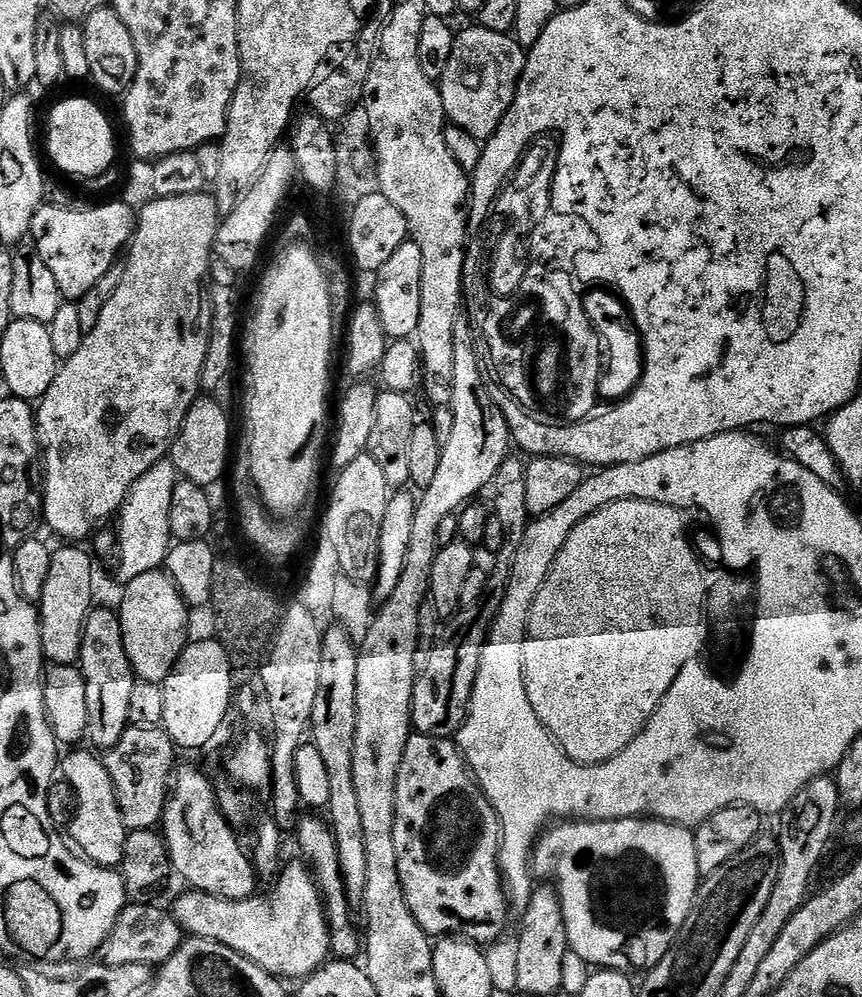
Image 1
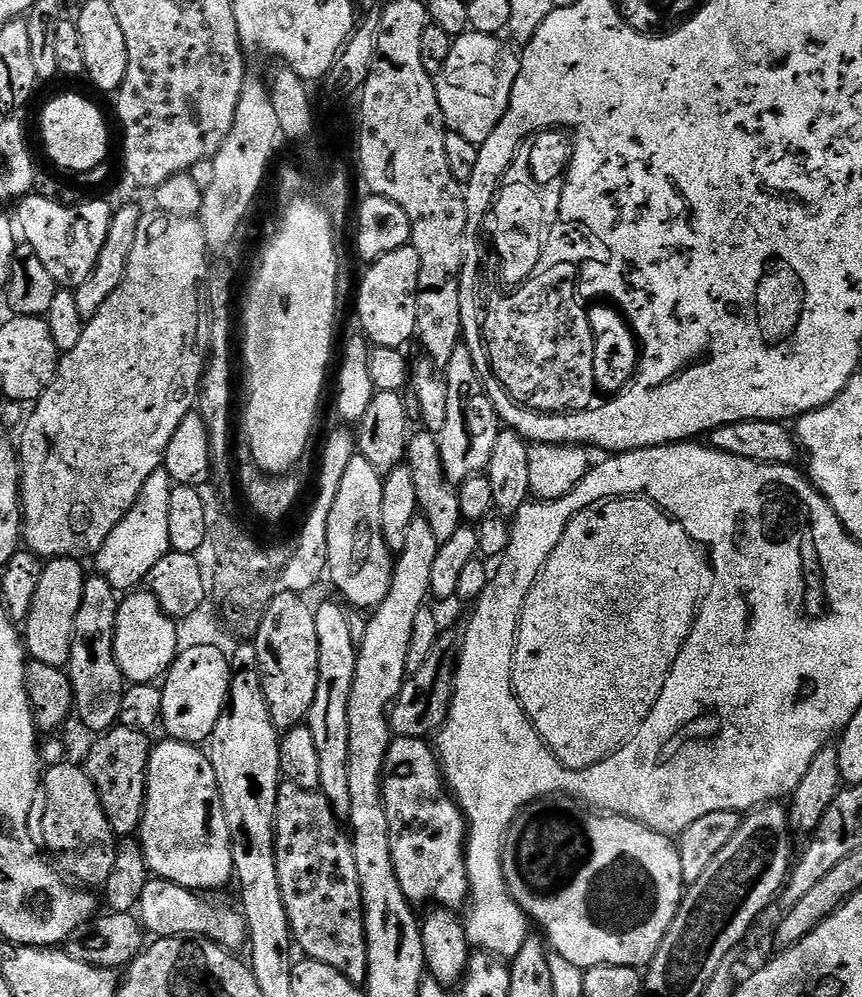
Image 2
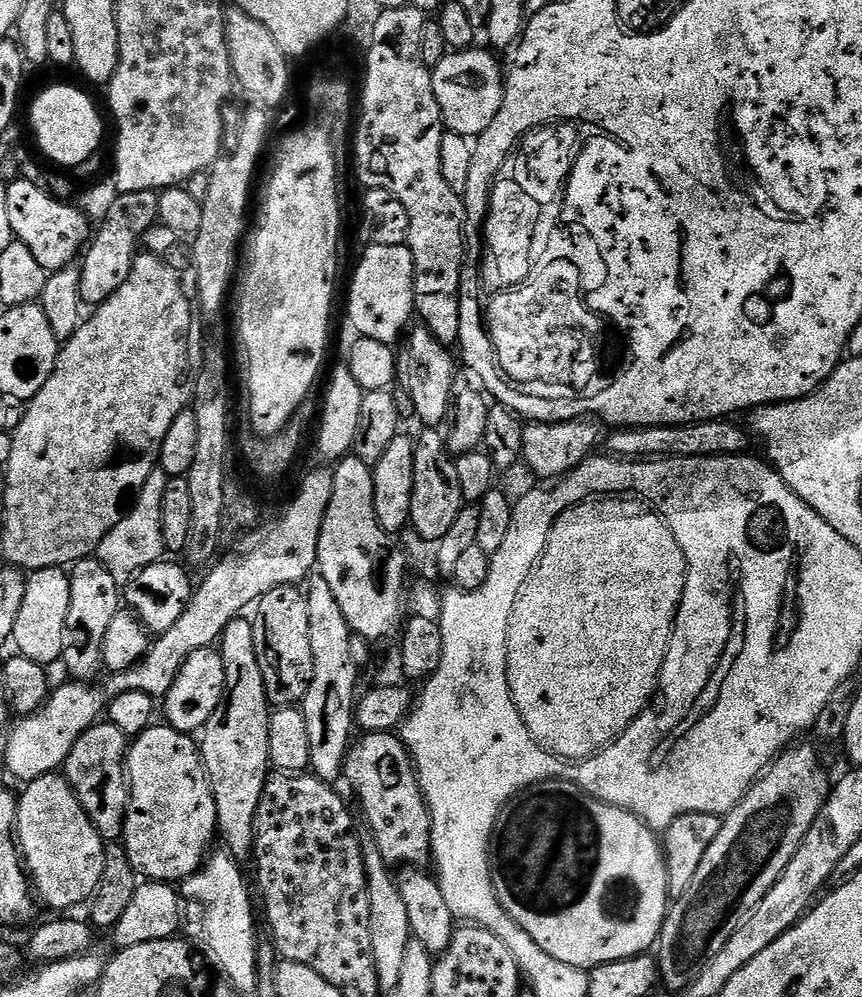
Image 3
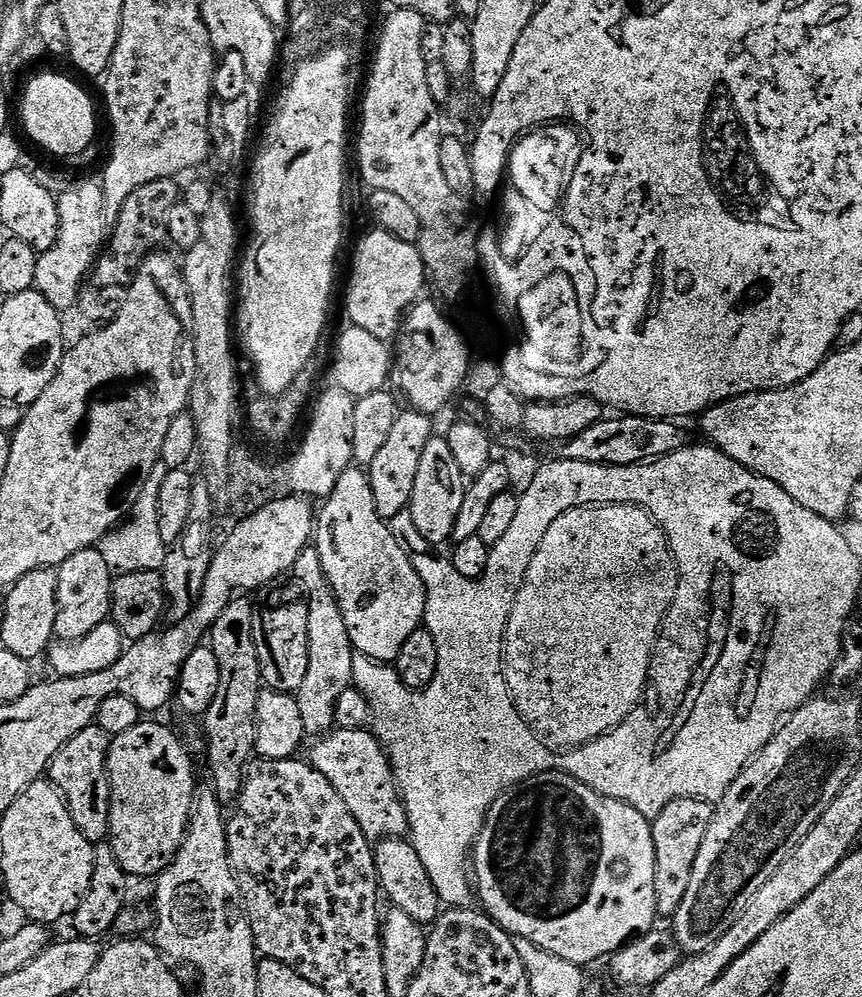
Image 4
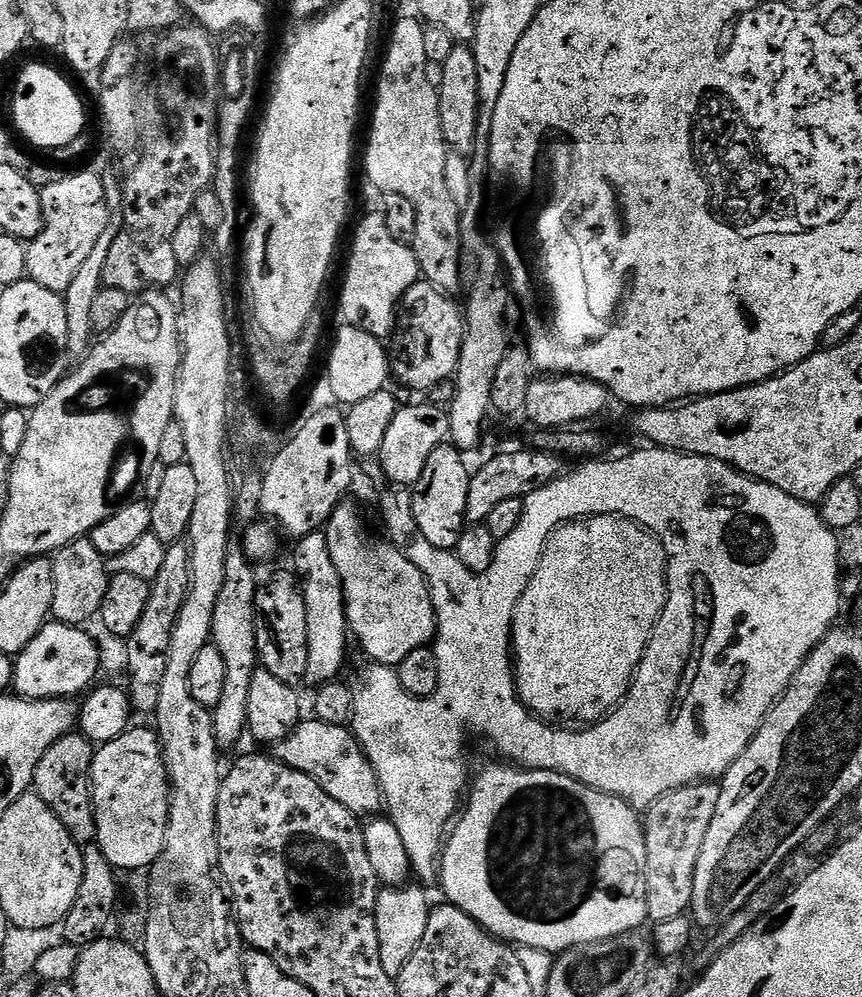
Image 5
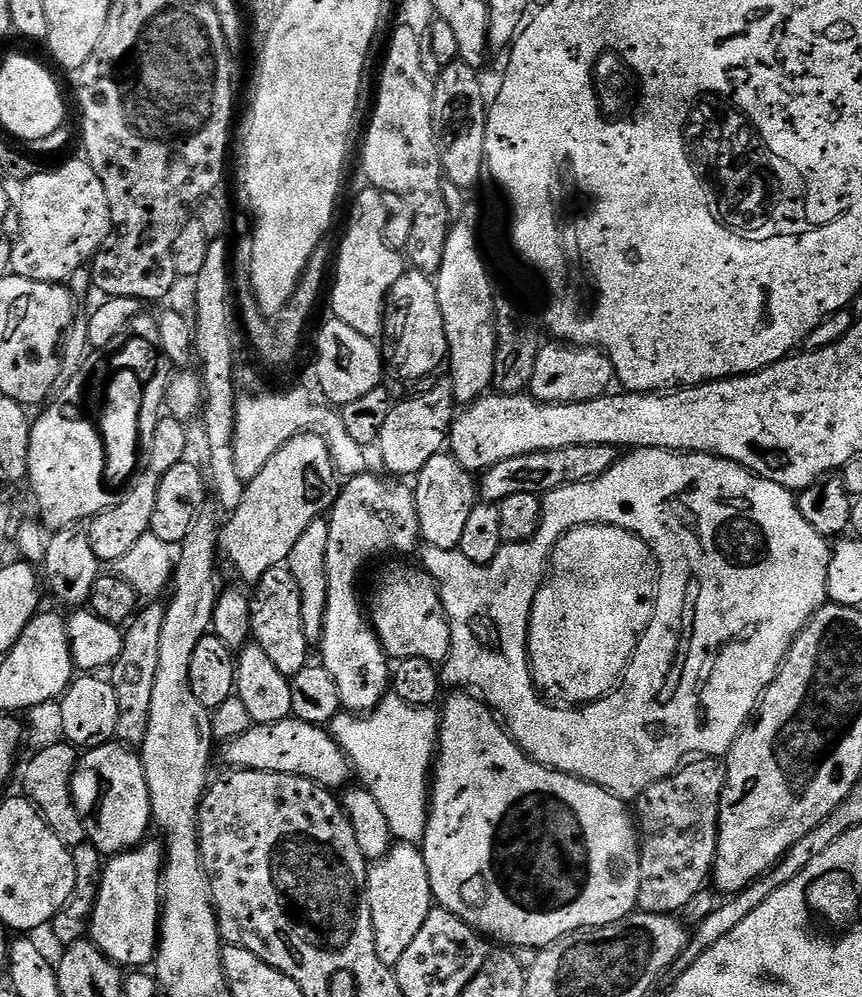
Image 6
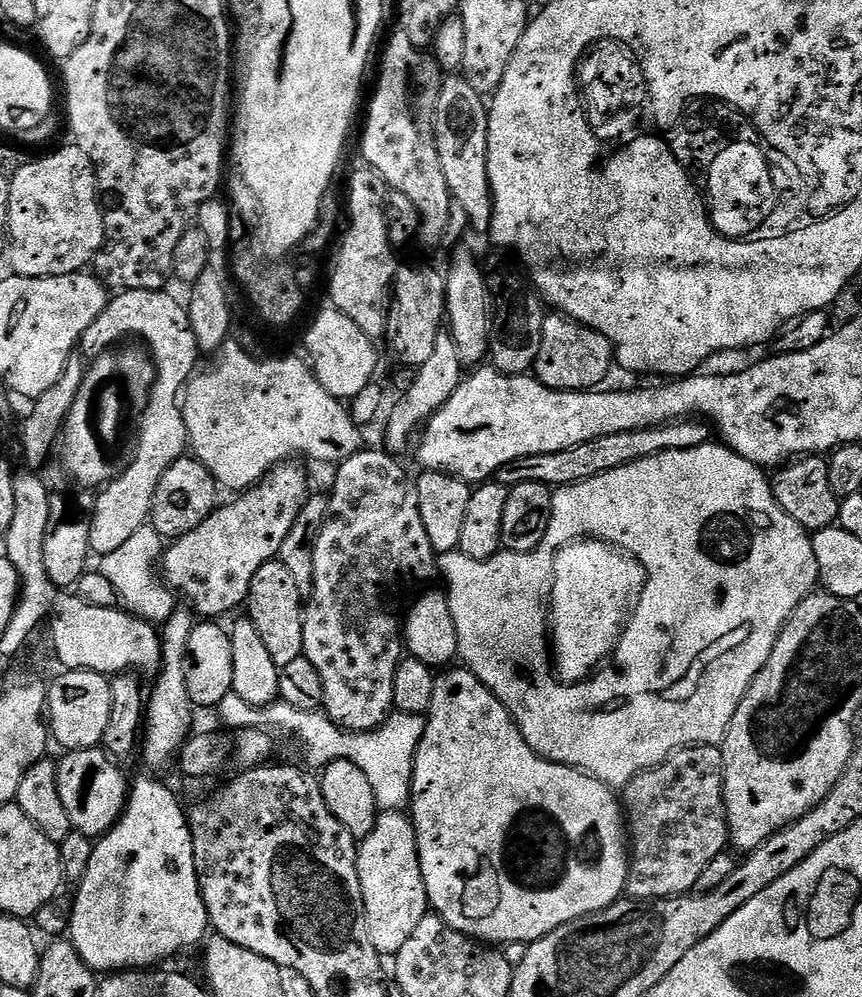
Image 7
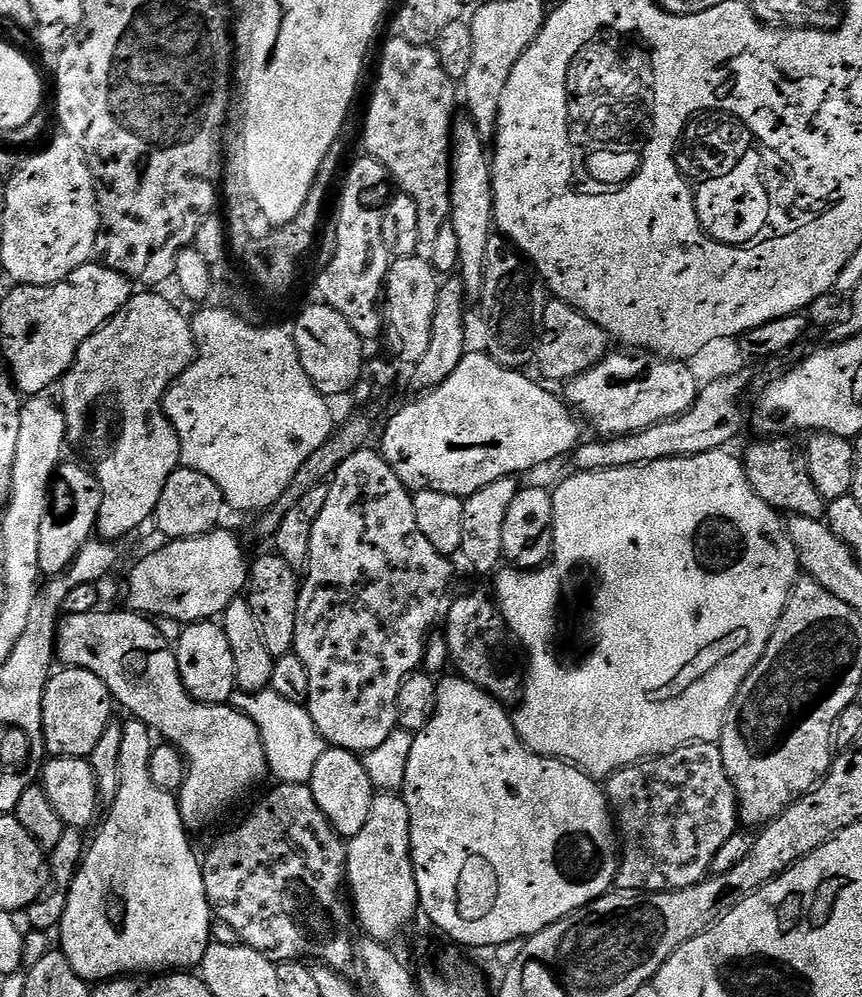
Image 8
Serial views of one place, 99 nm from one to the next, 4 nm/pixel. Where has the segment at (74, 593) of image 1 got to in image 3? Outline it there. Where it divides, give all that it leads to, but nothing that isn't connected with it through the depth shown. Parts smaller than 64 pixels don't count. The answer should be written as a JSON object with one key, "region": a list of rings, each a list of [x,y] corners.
{"region":[[[63,567],[38,568],[28,576],[26,594],[18,609],[18,622],[14,622],[11,643],[16,644],[19,655],[45,666],[59,661],[64,654],[66,614],[70,614],[70,575]]]}

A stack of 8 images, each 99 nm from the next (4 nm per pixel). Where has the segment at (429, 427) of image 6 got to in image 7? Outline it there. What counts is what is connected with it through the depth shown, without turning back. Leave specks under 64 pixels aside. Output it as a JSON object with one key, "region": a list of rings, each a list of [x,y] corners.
{"region":[[[441,330],[438,334],[438,342],[434,344],[434,354],[421,368],[415,369],[413,386],[408,393],[397,399],[396,409],[388,416],[388,429],[384,432],[383,447],[392,454],[401,454],[400,452],[406,451],[408,447],[412,448],[418,433],[451,398],[459,387],[461,379],[462,367],[454,338],[448,330]]]}

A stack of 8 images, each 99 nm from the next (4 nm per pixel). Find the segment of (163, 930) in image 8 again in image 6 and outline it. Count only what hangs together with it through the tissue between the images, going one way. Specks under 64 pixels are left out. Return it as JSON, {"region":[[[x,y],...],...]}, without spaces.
{"region":[[[159,839],[151,840],[126,852],[117,852],[103,865],[100,889],[92,911],[92,943],[106,954],[108,960],[128,970],[151,965],[156,959],[156,945],[160,938],[160,874],[164,870],[166,853]]]}

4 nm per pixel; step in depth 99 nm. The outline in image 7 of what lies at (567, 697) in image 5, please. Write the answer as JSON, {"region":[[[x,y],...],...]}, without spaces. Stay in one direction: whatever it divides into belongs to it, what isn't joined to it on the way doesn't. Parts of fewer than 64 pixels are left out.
{"region":[[[577,540],[557,551],[550,640],[554,645],[554,672],[563,683],[578,684],[589,679],[615,653],[626,613],[645,579],[644,568],[636,557],[602,540]]]}

